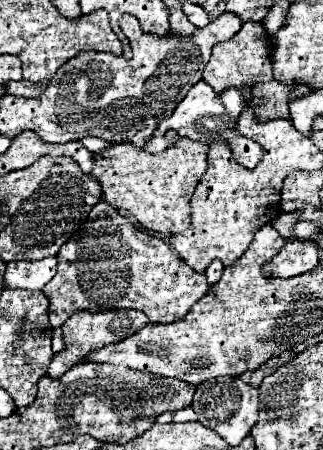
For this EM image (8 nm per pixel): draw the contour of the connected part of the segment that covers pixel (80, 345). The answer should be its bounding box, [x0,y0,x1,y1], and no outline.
[48,310,148,378]

